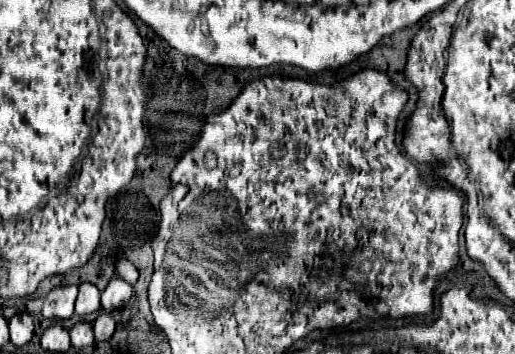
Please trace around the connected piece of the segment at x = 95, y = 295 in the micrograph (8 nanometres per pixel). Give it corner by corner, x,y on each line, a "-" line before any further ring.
82,283
76,299
76,315
90,315
100,311
100,291
92,283

